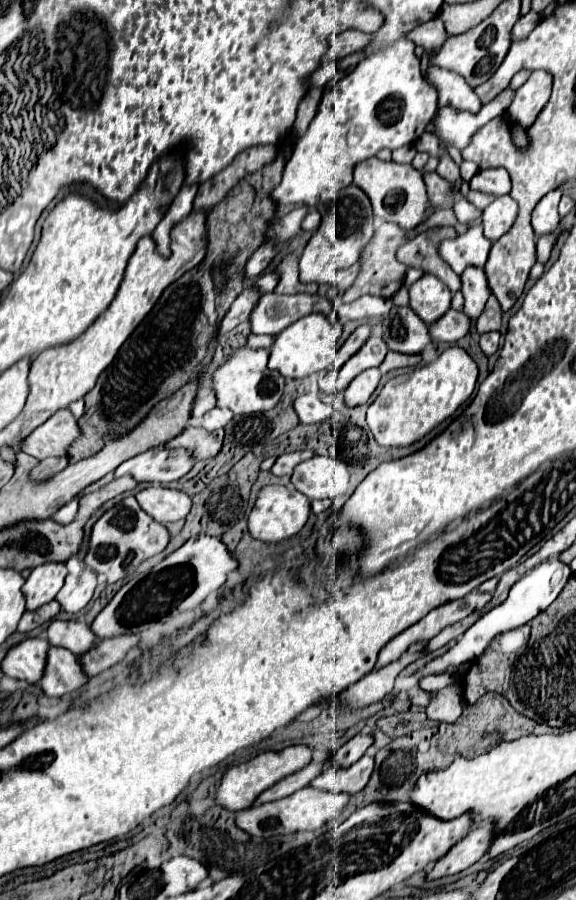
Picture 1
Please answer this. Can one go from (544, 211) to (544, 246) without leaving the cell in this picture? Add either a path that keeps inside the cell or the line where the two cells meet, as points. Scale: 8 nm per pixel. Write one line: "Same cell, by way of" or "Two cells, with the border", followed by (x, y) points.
Two cells, with the border (537, 239), (552, 234), (560, 225)

